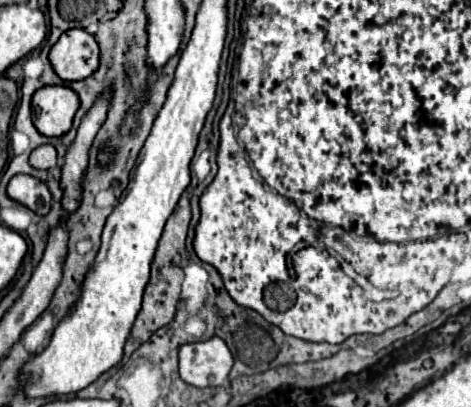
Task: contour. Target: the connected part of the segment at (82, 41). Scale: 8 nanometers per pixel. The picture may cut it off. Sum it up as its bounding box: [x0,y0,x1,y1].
[50,29,100,81]

